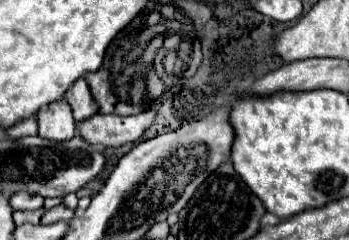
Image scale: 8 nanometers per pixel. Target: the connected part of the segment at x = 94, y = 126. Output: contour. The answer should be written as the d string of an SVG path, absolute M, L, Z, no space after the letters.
M159 106L149 108L149 112L141 112L137 116L95 114L79 124L79 132L91 146L123 146L143 136L143 132L153 124L157 110Z

